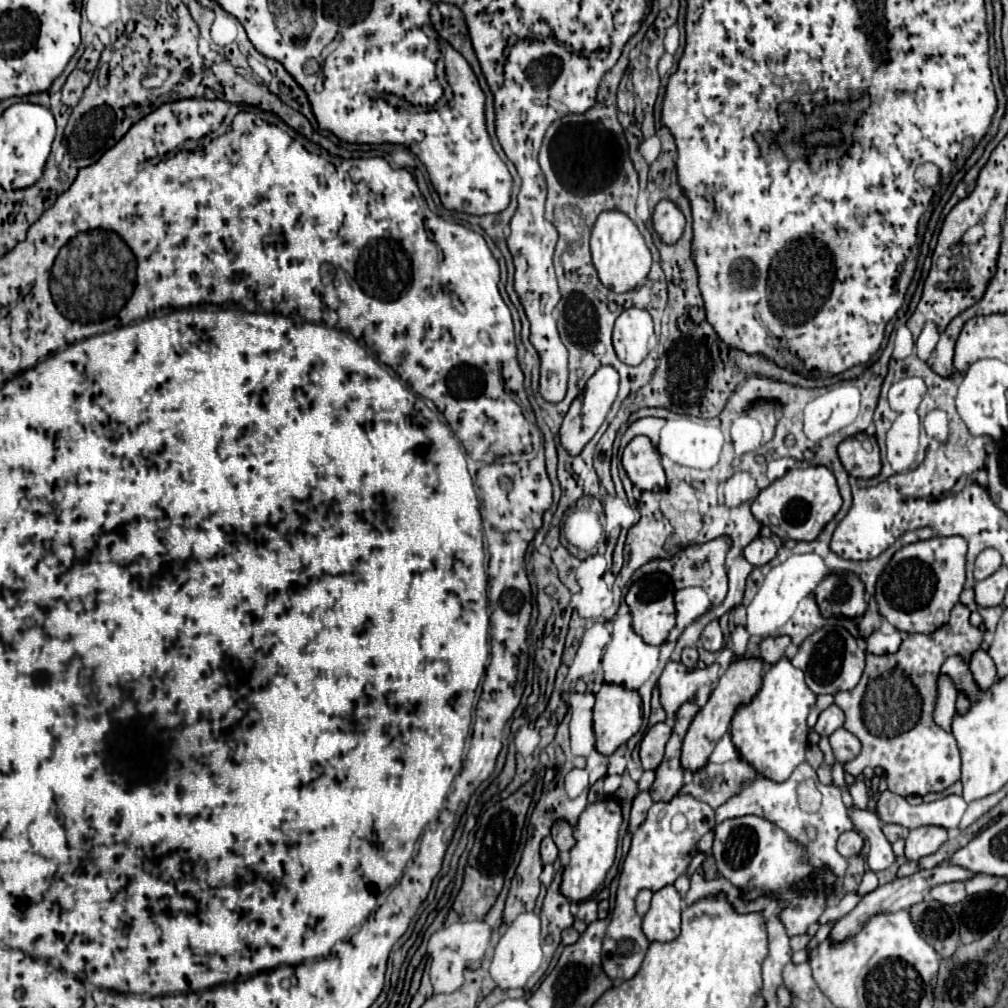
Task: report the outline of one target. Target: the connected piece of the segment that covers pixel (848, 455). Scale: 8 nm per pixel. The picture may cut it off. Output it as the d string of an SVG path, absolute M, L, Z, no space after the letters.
M850 436L838 446L838 456L842 466L850 476L856 478L874 478L880 472L880 450L876 440L868 438L870 448L864 450L860 436Z

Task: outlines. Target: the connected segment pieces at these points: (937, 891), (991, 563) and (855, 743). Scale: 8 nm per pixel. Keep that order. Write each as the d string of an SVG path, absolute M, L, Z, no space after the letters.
M948 882L948 884L938 884L930 890L930 896L942 904L958 904L966 898L966 890L962 882Z
M986 548L984 552L978 554L976 558L976 568L974 568L974 578L976 580L984 580L990 574L994 574L998 568L1002 566L1002 556L998 550L994 548Z
M838 728L830 736L830 744L832 744L832 752L840 764L844 764L860 754L860 740L856 740L856 736L852 736L846 728Z

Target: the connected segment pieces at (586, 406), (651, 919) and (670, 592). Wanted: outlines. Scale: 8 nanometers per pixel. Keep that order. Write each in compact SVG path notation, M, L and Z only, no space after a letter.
M602 366L596 370L596 374L586 382L584 392L572 402L568 414L564 416L562 428L560 428L560 442L562 446L572 452L572 456L580 454L582 448L592 440L592 436L598 432L602 422L606 420L608 410L612 408L614 400L618 396L618 372L612 366Z
M674 886L654 892L652 906L642 920L642 932L650 942L670 942L680 934L682 898Z
M664 572L646 574L628 588L626 604L630 606L630 612L632 612L632 628L636 628L636 632L640 632L640 636L646 644L660 646L668 638L670 630L676 626L674 594L676 594L676 588L674 588L670 576Z

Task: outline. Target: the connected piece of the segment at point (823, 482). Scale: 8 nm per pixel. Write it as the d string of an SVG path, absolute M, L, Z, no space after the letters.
M808 466L788 470L786 476L774 480L768 488L764 488L752 504L752 514L764 526L770 526L770 516L780 520L778 526L770 526L770 530L782 540L804 540L812 542L818 538L822 528L836 516L842 508L842 498L836 486L834 474L826 466Z

